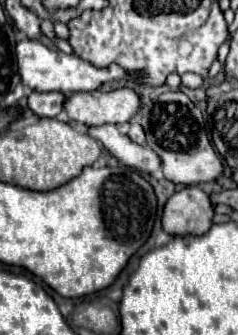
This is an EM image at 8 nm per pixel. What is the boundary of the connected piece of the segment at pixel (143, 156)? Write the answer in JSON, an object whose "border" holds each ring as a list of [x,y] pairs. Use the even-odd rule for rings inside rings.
{"border":[[[101,125],[101,127],[91,127],[89,135],[95,137],[97,141],[101,141],[105,145],[107,151],[111,151],[111,155],[115,155],[119,159],[119,163],[139,169],[141,173],[155,173],[161,167],[161,161],[157,157],[157,153],[153,153],[149,147],[141,147],[133,141],[129,141],[127,135],[121,135],[119,129],[115,125]]]}

